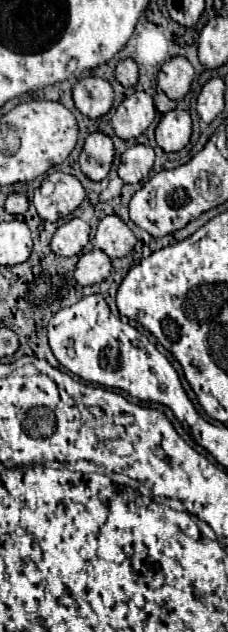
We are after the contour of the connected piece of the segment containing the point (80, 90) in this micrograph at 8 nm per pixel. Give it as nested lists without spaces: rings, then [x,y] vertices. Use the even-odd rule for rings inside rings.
[[[84,76],[74,84],[74,104],[88,118],[104,116],[114,102],[114,90],[108,80]]]

